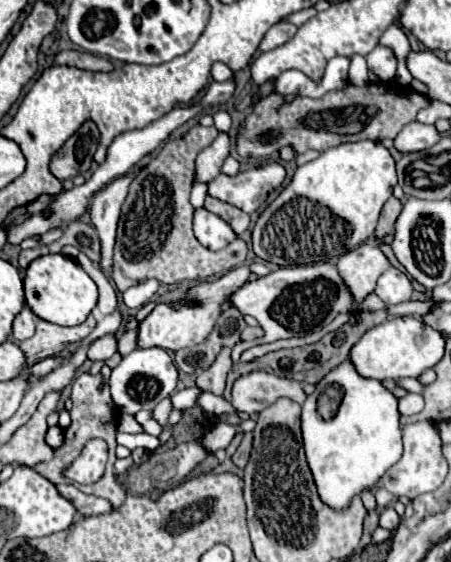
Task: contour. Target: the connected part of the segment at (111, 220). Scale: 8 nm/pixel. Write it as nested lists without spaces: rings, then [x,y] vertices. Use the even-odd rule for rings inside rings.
[[[123,175],[105,185],[91,197],[89,215],[91,223],[101,239],[101,261],[99,267],[107,275],[113,265],[113,245],[115,245],[115,229],[121,213],[121,205],[127,197],[127,189],[131,185],[131,177]]]

